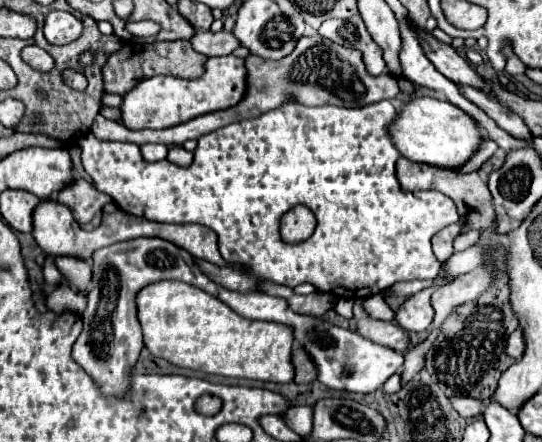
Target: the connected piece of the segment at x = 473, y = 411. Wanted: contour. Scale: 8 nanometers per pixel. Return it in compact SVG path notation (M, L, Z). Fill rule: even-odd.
M451 397L451 407L465 419L473 419L473 417L481 417L483 413L483 401L471 399L471 397Z

